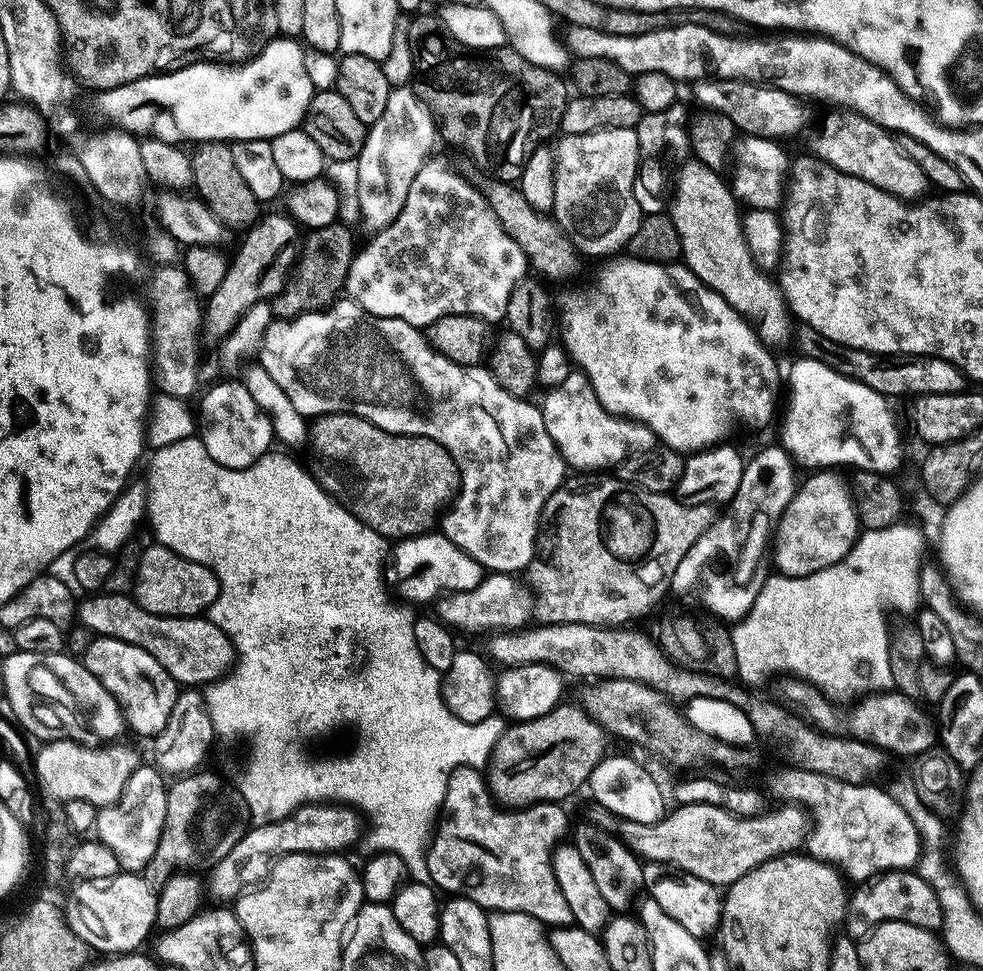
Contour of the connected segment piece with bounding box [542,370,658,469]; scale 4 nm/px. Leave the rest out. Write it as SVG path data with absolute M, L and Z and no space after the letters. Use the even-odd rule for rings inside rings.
M579 370L569 371L566 382L547 389L543 395L542 411L546 430L569 469L608 468L611 464L619 466L628 457L657 447L656 435L645 424L637 424L634 420L607 412L602 402L598 402L594 386L590 386L590 382Z

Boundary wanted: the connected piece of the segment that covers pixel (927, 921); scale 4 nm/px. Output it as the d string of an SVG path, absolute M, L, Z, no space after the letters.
M893 870L882 872L879 876L872 877L855 885L856 889L851 889L848 897L848 911L842 921L843 927L848 927L847 935L852 938L863 938L877 928L879 924L885 924L893 920L894 922L910 922L919 928L930 928L940 930L943 926L942 909L938 904L938 897L934 890L915 870Z

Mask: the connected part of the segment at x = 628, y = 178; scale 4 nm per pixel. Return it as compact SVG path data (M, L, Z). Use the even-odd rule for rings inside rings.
M603 128L590 134L561 135L555 141L554 155L554 219L572 239L577 253L608 258L627 249L642 219L640 203L634 198L636 167L640 161L635 128Z

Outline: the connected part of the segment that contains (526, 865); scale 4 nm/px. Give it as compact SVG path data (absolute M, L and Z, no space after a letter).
M455 768L448 776L448 789L442 809L444 817L435 829L428 850L428 875L431 883L441 893L452 892L448 894L473 900L485 910L530 914L545 926L571 925L573 918L570 906L566 906L566 898L562 898L562 890L552 869L553 853L563 841L560 839L568 824L568 816L560 808L563 807L553 802L534 804L531 808L519 810L501 810L488 791L485 777L477 769Z

